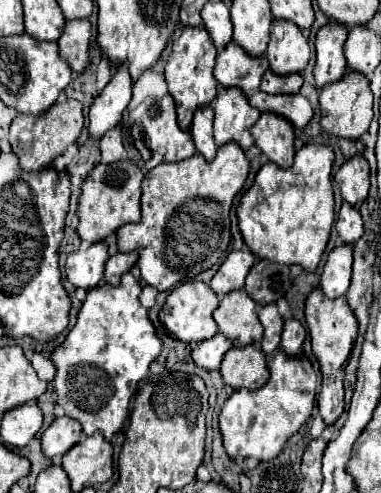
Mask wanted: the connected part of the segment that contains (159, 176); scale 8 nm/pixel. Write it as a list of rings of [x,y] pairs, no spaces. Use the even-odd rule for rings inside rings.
[[[234,142],[220,146],[212,162],[206,162],[202,154],[194,154],[176,164],[154,166],[142,180],[142,220],[118,230],[120,252],[106,262],[106,282],[118,286],[122,274],[138,260],[142,278],[160,292],[166,292],[180,282],[194,280],[200,272],[214,266],[228,250],[230,208],[246,176],[248,160]]]

